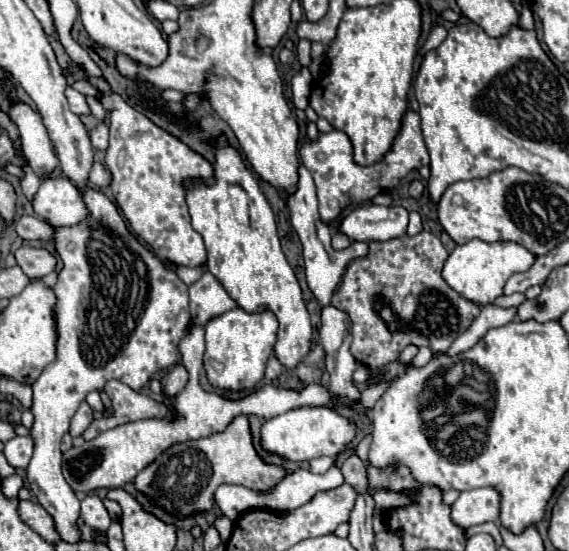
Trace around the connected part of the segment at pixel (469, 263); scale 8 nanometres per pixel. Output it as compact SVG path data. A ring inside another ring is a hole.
M470 240L462 246L456 246L452 254L446 258L442 268L442 278L448 282L450 288L454 288L462 298L474 302L474 304L492 304L504 290L504 282L518 272L530 270L534 264L534 256L516 242L482 242L482 240Z

